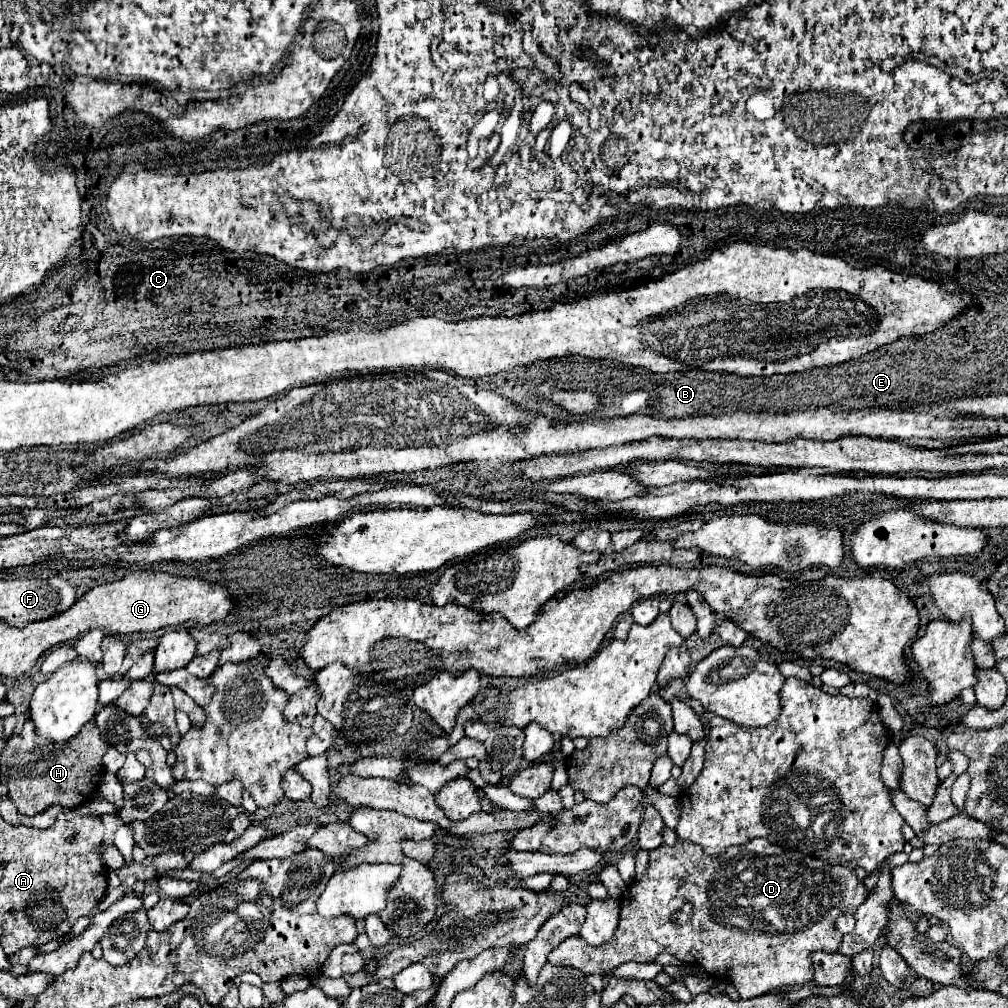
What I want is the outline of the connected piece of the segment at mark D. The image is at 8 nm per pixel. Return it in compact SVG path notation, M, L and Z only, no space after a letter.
M677 839L677 843L673 847L667 847L667 845L661 845L653 851L649 851L649 865L647 865L647 871L641 879L635 879L625 895L621 897L621 911L619 911L619 925L613 933L613 937L599 945L599 947L591 947L581 935L573 935L569 939L565 939L561 945L557 945L551 953L549 953L549 963L559 963L559 965L571 965L579 971L583 971L585 975L589 973L597 973L597 975L603 975L603 973L609 973L613 971L615 967L623 965L623 963L629 963L629 961L637 961L637 963L649 963L655 959L657 953L671 953L675 955L679 961L683 963L691 963L691 965L701 965L709 975L717 977L717 979L729 979L739 997L741 999L751 999L755 995L761 995L761 993L771 993L771 991L779 991L779 989L785 989L785 987L793 987L793 985L807 985L813 981L813 963L811 963L811 953L815 951L825 951L825 953L833 953L839 949L839 943L841 943L841 935L839 931L835 929L835 919L843 913L855 913L857 907L861 903L865 903L865 897L869 897L869 891L865 887L865 883L861 879L857 879L855 871L851 867L841 867L841 865L829 865L827 861L821 861L817 857L811 857L811 855L805 855L805 853L799 853L799 851L791 851L791 849L783 849L779 845L773 845L769 843L767 839L753 839L749 843L743 843L743 845L733 845L729 847L725 853L721 855L705 855L701 851L701 847L697 847L697 843L689 843L689 841L683 841L683 839Z

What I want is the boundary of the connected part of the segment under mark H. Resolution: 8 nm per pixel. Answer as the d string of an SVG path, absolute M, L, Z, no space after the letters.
M91 719L81 727L65 747L53 747L49 739L37 739L33 731L33 723L25 721L23 729L9 737L3 753L1 753L1 781L9 787L9 799L17 805L21 815L37 815L51 805L61 807L79 807L87 803L103 777L101 759L107 751L107 743L101 739L95 721Z

